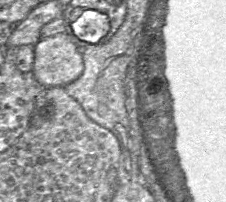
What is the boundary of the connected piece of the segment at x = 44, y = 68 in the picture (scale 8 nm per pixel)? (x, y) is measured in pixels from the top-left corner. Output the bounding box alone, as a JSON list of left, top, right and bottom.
[32,32,84,87]

